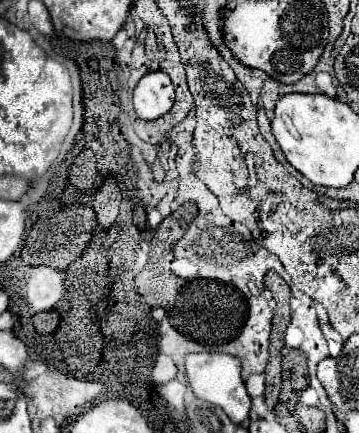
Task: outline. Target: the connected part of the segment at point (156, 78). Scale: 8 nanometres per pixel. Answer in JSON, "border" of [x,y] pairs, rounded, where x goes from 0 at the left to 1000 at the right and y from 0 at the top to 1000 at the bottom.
{"border":[[[412,166],[373,203],[373,254],[396,277],[435,277],[485,240],[485,199],[457,166]]]}

